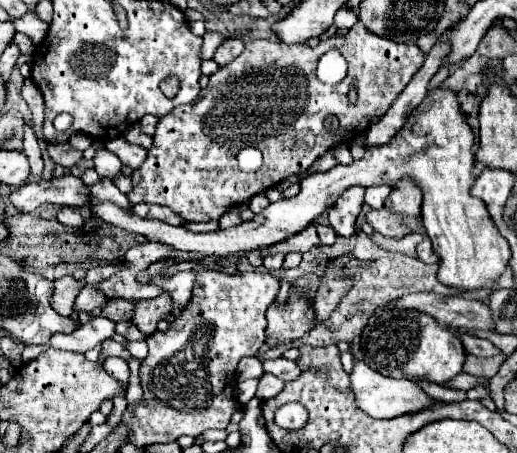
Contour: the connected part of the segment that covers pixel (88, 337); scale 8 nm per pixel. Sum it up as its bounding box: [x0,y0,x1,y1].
[50,318,114,354]

